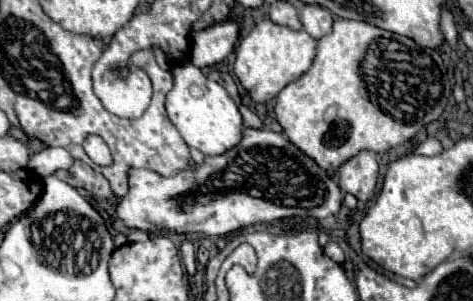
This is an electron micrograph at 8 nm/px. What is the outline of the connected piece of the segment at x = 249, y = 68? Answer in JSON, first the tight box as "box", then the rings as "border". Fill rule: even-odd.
{"box":[233,21,317,103],"border":[[[259,21],[253,31],[239,41],[235,49],[237,59],[233,71],[253,103],[267,103],[275,99],[283,87],[299,79],[311,67],[315,57],[315,45],[317,41],[305,31],[293,31],[273,21]]]}

